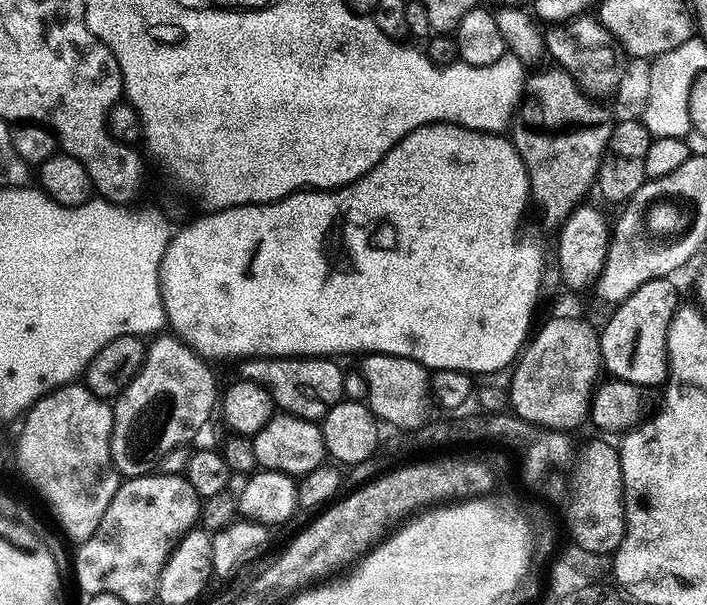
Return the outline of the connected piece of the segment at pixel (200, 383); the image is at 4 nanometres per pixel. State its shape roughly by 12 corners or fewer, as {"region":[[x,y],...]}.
{"region":[[157,335],[112,404],[112,461],[147,476],[218,408],[209,361]]}

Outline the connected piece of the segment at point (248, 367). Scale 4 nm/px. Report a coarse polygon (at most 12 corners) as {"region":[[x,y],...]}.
{"region":[[323,356],[243,361],[281,413],[313,422],[345,399]]}

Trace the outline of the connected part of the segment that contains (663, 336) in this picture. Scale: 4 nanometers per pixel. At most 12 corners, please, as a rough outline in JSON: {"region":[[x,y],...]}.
{"region":[[651,280],[599,329],[602,364],[624,384],[668,378],[682,300]]}

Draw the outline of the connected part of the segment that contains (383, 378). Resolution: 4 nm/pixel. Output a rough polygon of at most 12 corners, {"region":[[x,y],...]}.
{"region":[[365,355],[366,403],[377,421],[415,430],[434,408],[429,369]]}

